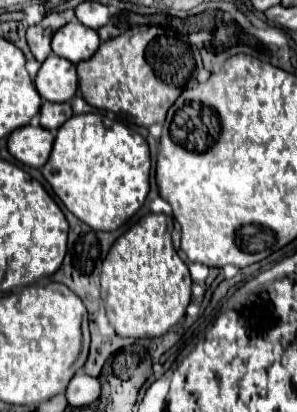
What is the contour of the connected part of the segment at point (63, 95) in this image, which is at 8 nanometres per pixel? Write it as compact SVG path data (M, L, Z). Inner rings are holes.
M57 55L47 57L35 77L35 87L39 95L47 101L55 103L69 101L77 93L75 65Z

